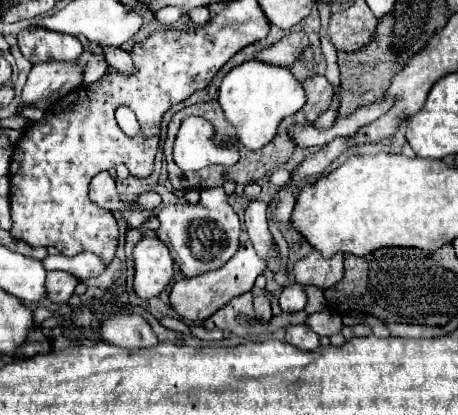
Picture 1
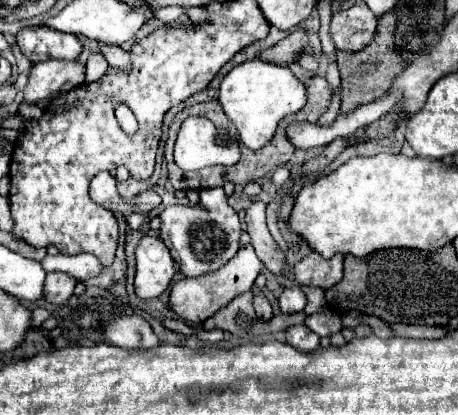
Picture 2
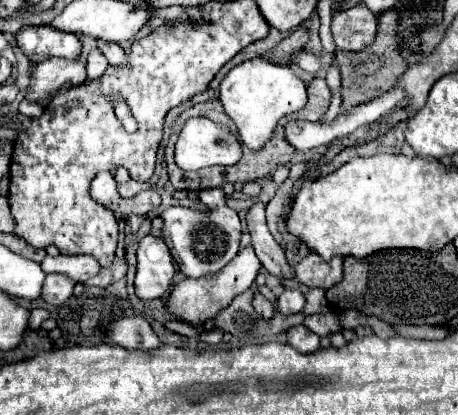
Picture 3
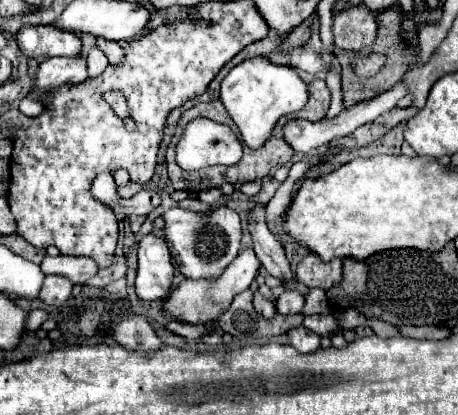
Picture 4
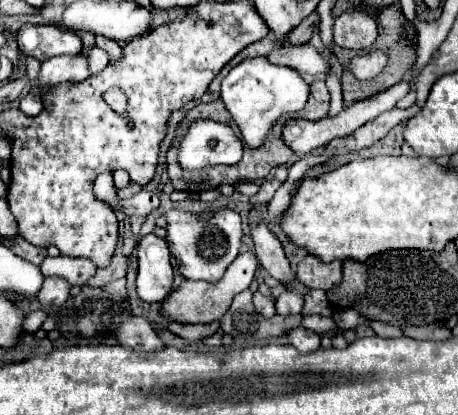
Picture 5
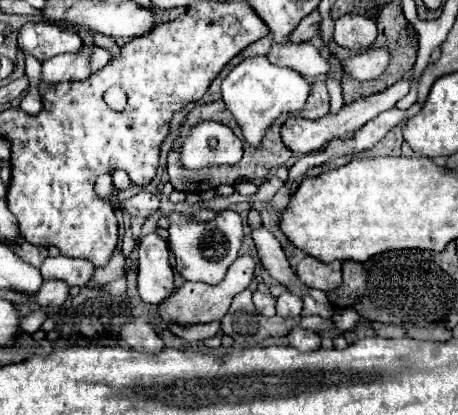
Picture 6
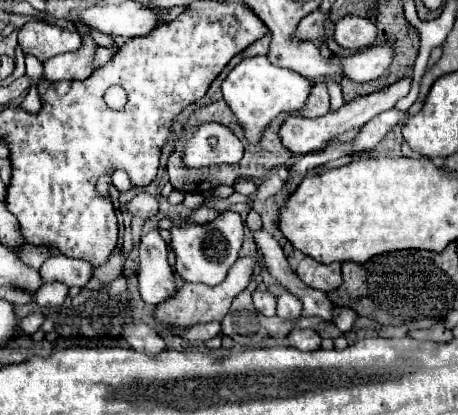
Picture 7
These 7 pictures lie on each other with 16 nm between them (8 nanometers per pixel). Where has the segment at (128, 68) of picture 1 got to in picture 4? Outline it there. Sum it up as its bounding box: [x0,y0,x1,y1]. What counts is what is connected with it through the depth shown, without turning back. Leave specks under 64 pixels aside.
[96,40,126,66]

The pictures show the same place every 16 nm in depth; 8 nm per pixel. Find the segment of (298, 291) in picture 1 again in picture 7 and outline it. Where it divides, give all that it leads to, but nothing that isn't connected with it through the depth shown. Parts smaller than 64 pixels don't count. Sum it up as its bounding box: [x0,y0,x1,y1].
[278,292,302,318]

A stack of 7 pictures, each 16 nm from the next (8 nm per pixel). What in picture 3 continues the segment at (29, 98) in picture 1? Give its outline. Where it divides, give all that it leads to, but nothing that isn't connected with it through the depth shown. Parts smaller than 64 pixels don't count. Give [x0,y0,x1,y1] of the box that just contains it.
[24,58,86,106]

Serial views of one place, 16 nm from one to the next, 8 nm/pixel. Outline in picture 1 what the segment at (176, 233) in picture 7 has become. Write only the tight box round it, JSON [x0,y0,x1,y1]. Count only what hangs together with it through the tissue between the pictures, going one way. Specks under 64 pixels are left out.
[156,188,240,278]

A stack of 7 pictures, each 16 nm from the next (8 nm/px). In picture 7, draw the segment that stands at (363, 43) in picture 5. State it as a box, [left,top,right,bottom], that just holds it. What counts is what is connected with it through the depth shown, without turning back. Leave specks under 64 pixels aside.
[334,14,376,50]

